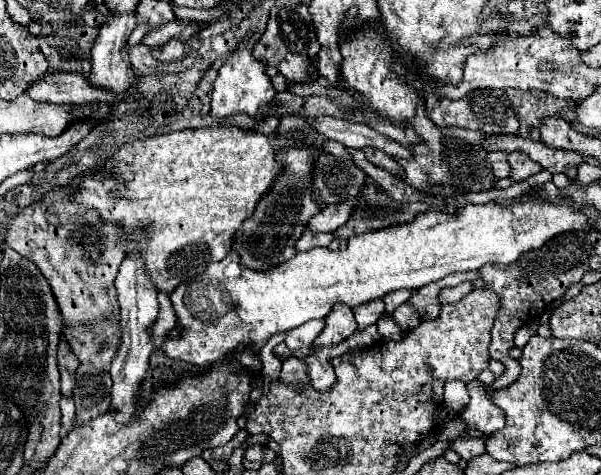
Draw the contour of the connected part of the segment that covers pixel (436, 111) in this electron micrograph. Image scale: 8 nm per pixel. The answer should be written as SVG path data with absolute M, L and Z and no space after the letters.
M479 88L455 102L447 100L447 98L439 98L435 102L433 110L429 112L429 118L437 126L461 126L461 128L469 128L469 130L479 130L489 136L497 136L497 134L507 136L507 134L517 134L517 130L519 130L519 120L513 112L513 106L511 106L505 90L493 90L493 88Z

